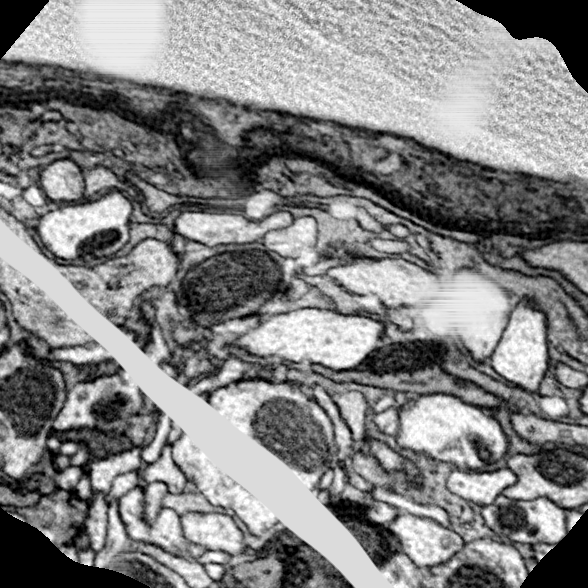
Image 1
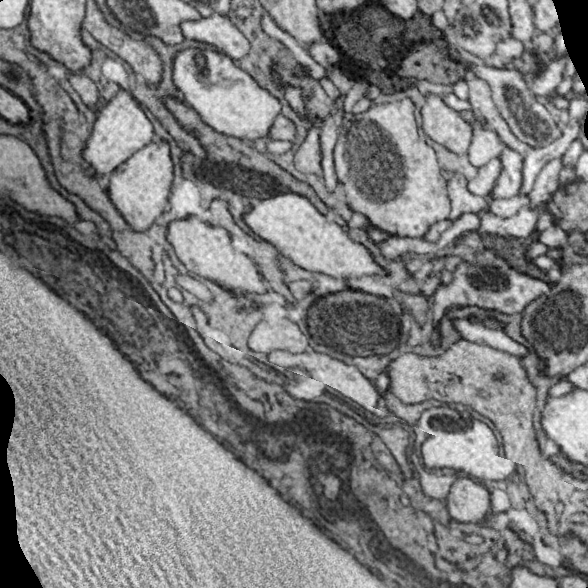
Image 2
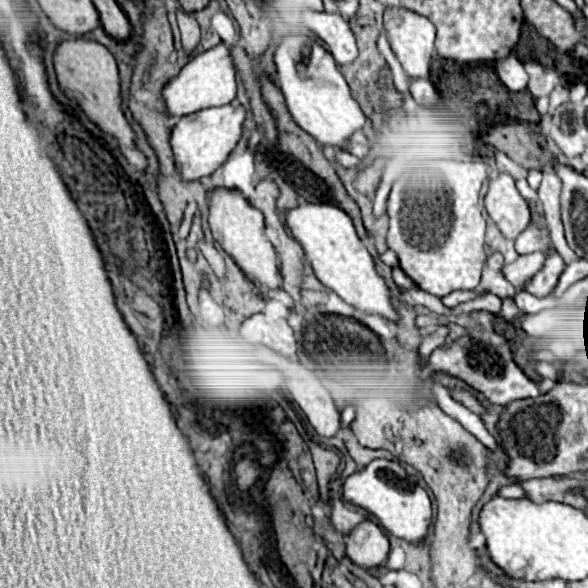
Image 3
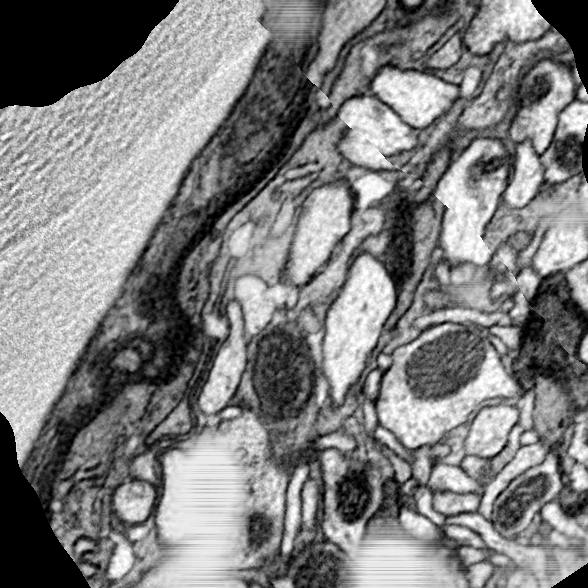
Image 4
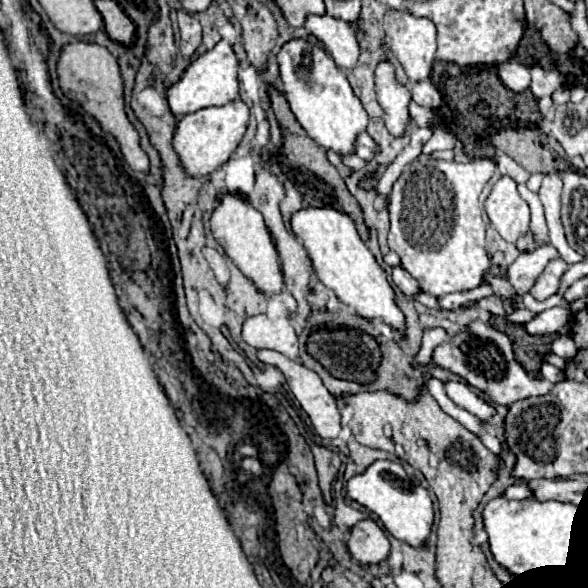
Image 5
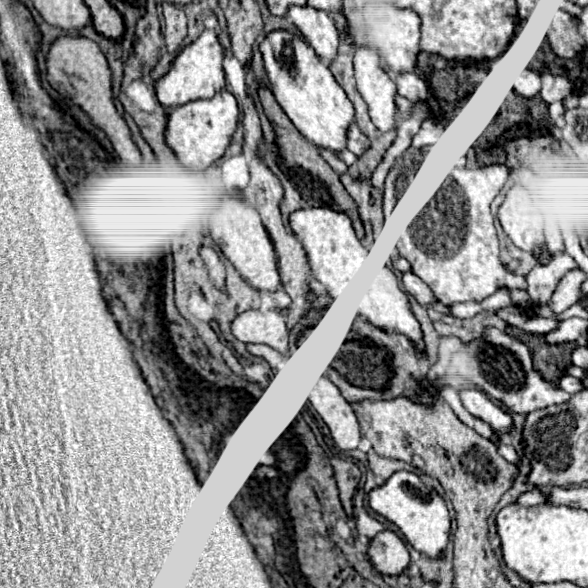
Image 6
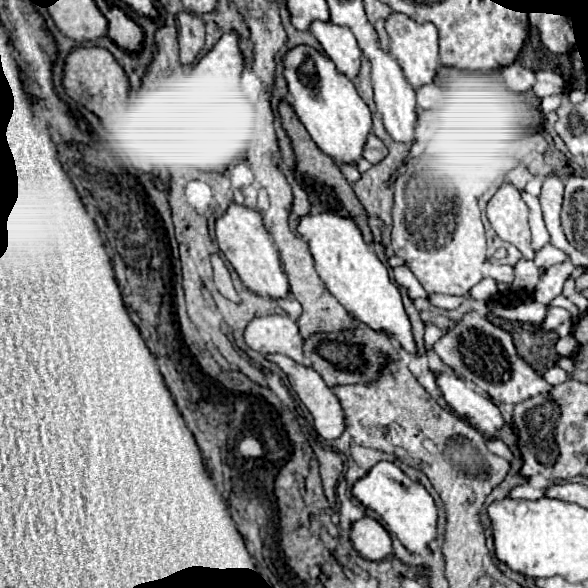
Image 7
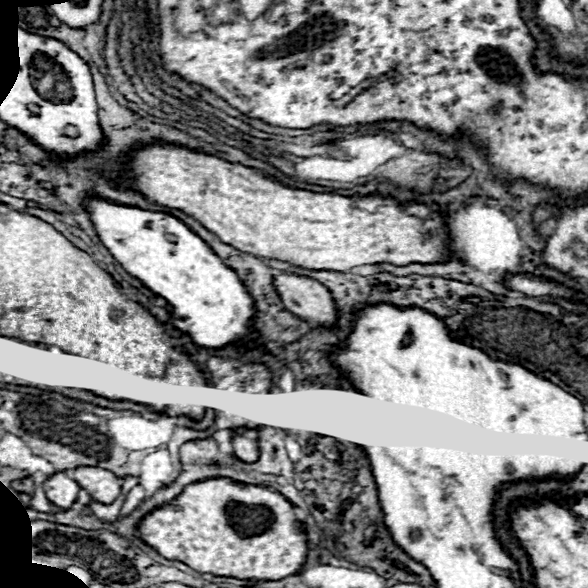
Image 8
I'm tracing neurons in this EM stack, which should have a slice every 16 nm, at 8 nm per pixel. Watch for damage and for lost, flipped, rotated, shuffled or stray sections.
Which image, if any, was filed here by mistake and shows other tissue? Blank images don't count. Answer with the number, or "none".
8

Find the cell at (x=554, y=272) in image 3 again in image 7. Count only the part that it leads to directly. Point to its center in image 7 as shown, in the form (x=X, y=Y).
(x=549, y=287)

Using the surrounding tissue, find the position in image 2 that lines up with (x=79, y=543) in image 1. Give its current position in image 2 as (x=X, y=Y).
(x=570, y=175)

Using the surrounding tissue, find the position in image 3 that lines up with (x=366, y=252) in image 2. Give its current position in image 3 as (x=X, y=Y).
(x=383, y=290)

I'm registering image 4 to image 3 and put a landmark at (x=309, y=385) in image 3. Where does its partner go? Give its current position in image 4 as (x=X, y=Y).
(x=233, y=364)

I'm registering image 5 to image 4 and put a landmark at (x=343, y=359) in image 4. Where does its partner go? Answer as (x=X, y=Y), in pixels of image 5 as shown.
(x=366, y=291)

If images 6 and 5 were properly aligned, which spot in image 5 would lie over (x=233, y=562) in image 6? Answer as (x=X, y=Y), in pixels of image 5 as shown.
(x=221, y=555)

